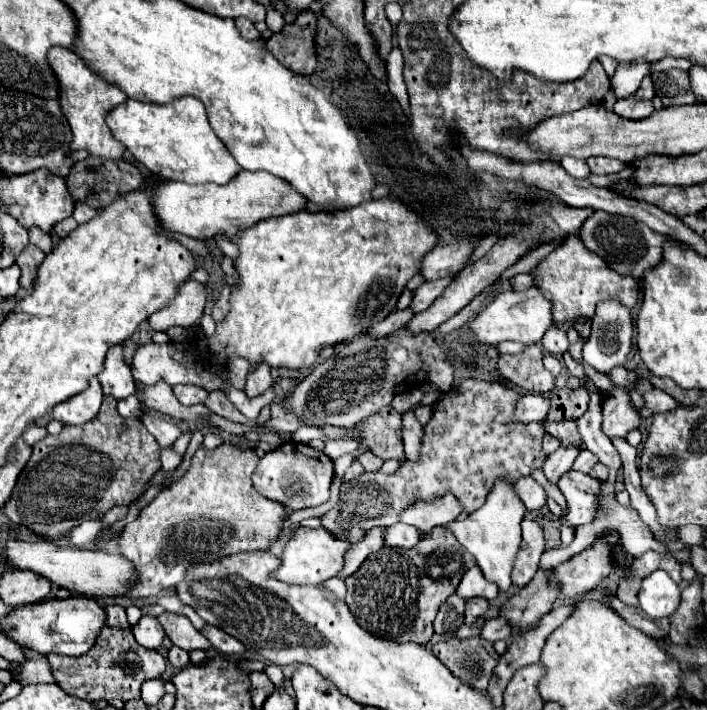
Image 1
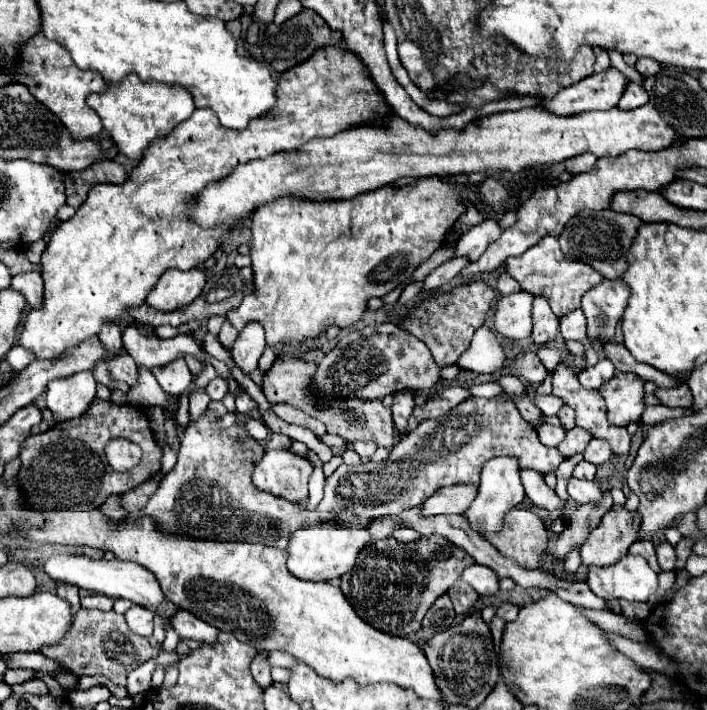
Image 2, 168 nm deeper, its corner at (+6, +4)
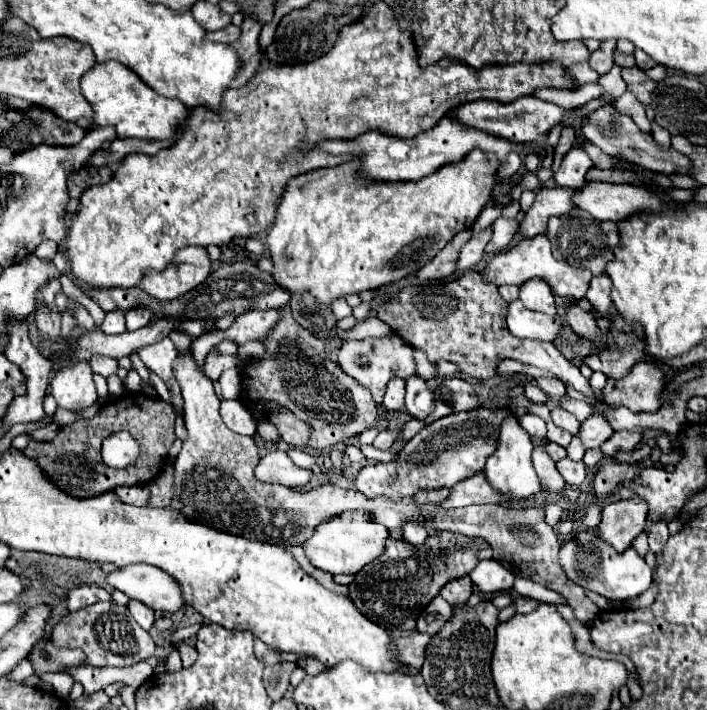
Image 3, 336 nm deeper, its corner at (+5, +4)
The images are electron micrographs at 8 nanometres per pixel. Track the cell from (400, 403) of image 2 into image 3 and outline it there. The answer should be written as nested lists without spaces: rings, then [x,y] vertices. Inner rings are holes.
[[[391,380],[387,394],[383,398],[383,406],[391,414],[399,414],[405,408],[405,380]]]

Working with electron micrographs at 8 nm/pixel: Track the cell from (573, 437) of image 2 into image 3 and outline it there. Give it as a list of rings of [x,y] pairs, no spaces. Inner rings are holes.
[[[589,416],[579,430],[579,440],[585,448],[599,448],[609,436],[613,434],[613,428],[603,416]]]

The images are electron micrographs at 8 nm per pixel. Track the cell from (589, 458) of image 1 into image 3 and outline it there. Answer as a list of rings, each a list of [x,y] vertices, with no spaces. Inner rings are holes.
[[[629,430],[613,432],[613,436],[601,444],[603,456],[611,460],[617,452],[631,452],[635,448],[635,444],[641,440],[641,436],[643,436],[643,432],[639,432],[639,430],[635,430],[635,432],[629,432]]]

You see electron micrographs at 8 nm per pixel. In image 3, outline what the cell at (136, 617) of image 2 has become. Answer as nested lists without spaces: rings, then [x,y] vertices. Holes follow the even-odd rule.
[[[131,600],[131,602],[127,604],[127,608],[129,608],[131,616],[137,620],[137,624],[139,624],[143,630],[151,630],[151,626],[153,626],[153,622],[155,622],[153,610],[149,610],[145,604],[135,602],[135,600]]]

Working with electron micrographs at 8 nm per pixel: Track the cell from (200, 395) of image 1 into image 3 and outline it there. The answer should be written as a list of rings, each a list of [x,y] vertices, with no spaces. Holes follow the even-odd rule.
[[[165,338],[157,344],[151,344],[149,348],[141,348],[141,352],[137,352],[137,354],[143,360],[143,364],[167,384],[167,388],[171,392],[171,398],[173,398],[173,404],[181,406],[183,404],[181,390],[179,390],[179,382],[177,382],[175,370],[173,370],[173,362],[177,360],[179,352],[177,352],[173,340]]]

